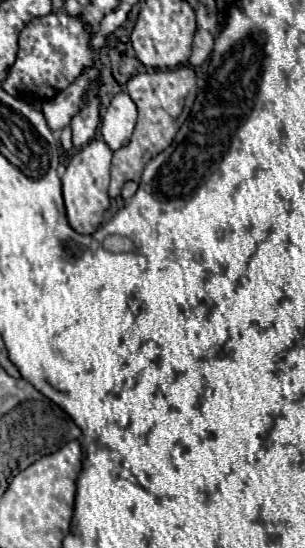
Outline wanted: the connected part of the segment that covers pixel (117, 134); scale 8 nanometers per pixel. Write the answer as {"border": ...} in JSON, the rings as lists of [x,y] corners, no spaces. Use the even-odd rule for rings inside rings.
{"border":[[[116,94],[102,118],[102,136],[112,152],[126,146],[136,126],[136,104],[128,94]]]}

